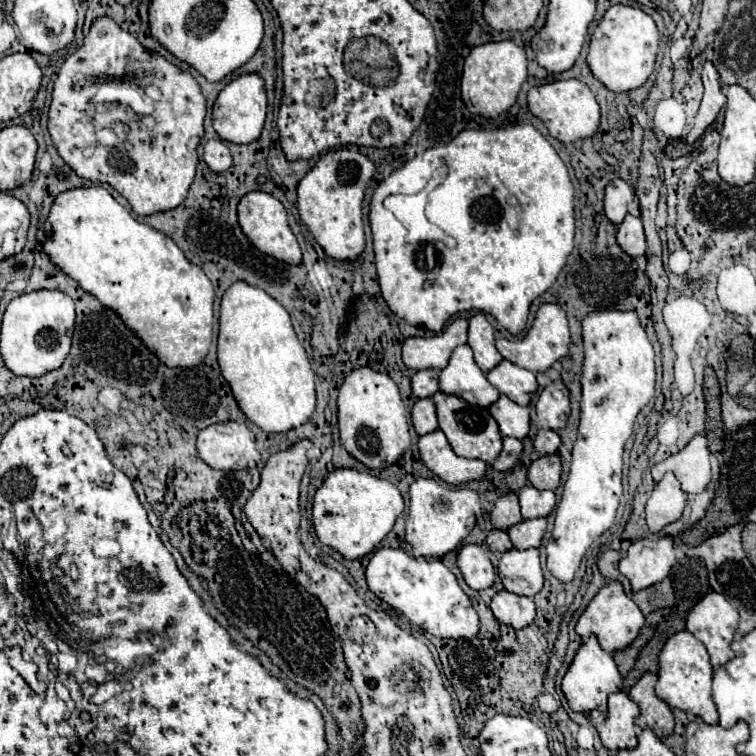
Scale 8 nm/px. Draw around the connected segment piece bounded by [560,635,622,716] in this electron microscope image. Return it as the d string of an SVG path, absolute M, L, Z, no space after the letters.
M590 635L590 637L580 645L580 649L576 651L574 661L572 661L568 673L564 675L560 687L562 687L562 693L566 695L566 701L568 701L568 705L570 705L572 711L584 713L584 711L600 709L601 713L606 716L608 711L606 697L608 697L608 693L618 691L620 681L622 681L622 677L620 677L620 673L618 673L618 667L616 667L616 663L614 663L612 655L606 653L606 651L598 645L598 641L596 641L594 635Z

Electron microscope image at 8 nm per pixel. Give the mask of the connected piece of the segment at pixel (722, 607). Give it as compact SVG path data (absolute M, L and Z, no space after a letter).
M708 593L688 613L686 629L704 643L712 667L718 669L734 657L730 643L738 629L738 611L720 593Z

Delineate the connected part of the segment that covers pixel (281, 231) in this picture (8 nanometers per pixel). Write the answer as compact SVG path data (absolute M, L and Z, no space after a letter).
M264 191L246 193L238 203L238 221L240 221L240 227L242 227L244 235L260 251L264 251L266 255L272 255L274 259L282 259L286 263L294 263L294 265L300 263L300 259L302 259L300 245L298 245L298 241L296 241L296 237L294 237L294 233L288 225L286 209L276 197L272 197L270 193L264 193Z

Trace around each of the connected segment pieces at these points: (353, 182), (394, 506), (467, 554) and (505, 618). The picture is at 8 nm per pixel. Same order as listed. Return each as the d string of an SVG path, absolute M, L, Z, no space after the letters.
M338 149L322 155L298 183L298 213L326 255L356 259L364 251L362 199L374 175L374 163L356 149Z
M334 469L318 487L312 503L312 521L318 539L348 559L360 559L376 549L404 511L404 499L396 485L372 473Z
M462 545L458 551L458 569L472 589L488 589L494 583L494 565L488 549L482 545Z
M506 589L494 595L494 599L490 603L490 609L500 623L506 623L514 629L522 629L522 627L530 625L536 617L534 603L532 603L530 597L512 595Z

